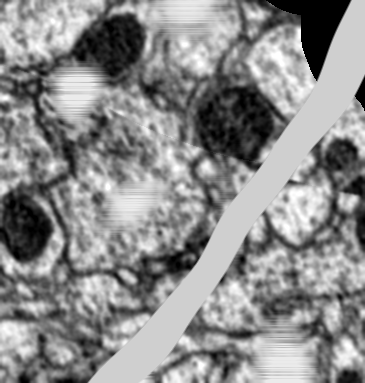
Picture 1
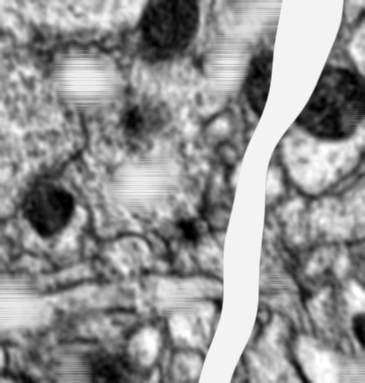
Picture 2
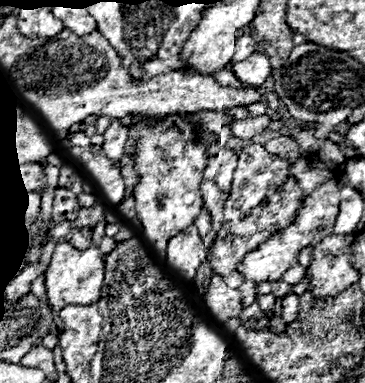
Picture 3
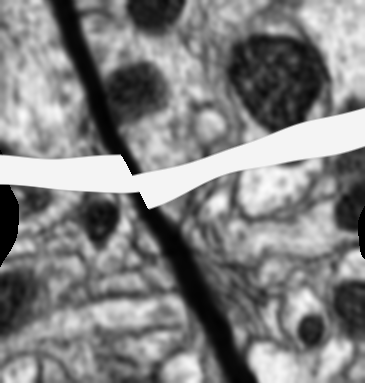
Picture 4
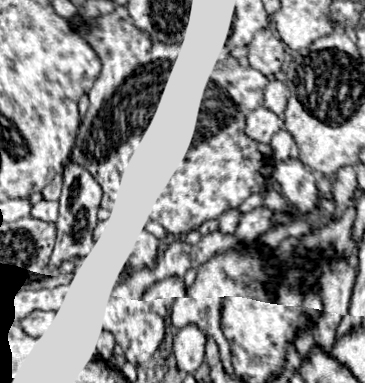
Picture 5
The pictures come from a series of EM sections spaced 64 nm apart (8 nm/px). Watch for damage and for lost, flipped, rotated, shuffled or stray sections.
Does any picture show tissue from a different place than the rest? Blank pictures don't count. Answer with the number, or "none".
3

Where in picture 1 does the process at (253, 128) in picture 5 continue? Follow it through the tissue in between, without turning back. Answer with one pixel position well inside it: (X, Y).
(209, 171)

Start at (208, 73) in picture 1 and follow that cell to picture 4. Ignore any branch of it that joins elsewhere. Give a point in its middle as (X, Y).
(246, 7)

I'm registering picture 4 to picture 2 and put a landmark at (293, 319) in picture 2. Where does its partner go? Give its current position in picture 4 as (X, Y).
(251, 331)

